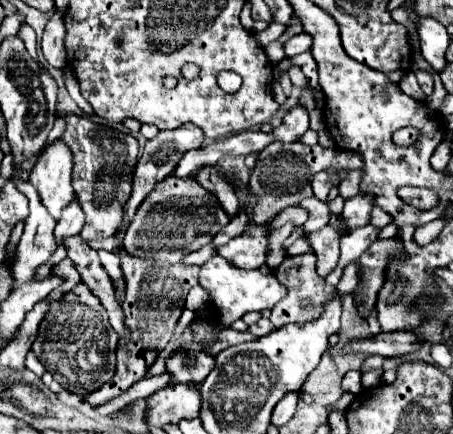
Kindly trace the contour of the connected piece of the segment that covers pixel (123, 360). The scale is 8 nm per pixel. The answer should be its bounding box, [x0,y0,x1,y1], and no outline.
[83,248,199,408]

